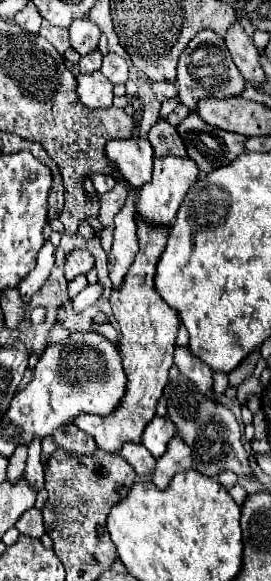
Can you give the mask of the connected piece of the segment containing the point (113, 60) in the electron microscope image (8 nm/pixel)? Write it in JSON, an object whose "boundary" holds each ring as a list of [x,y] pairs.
{"boundary":[[[107,54],[103,58],[103,66],[101,66],[103,76],[107,76],[113,84],[125,84],[127,82],[127,62],[117,56],[117,54]]]}

